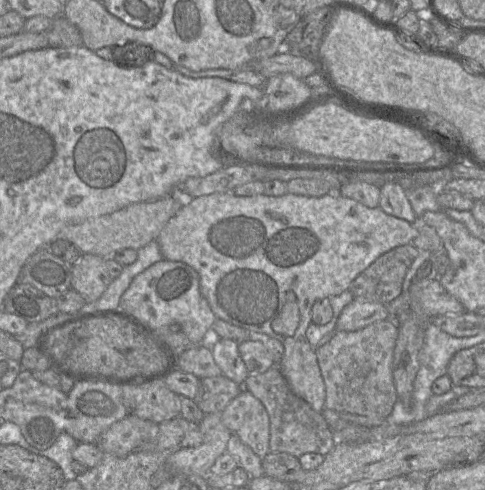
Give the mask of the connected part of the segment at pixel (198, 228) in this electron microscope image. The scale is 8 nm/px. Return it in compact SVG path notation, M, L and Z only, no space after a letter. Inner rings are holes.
M234 192L213 193L197 198L187 198L182 200L181 206L177 213L166 223L163 229L156 237L160 252L165 260L183 262L193 268L199 275L200 292L208 302L212 312L217 319L224 320L234 326L244 328L255 336L268 336L280 341L284 347L283 358L278 366L286 379L293 393L307 402L313 410L321 413L325 408L325 383L321 375L321 370L315 354L316 348L313 348L307 338L306 330L311 322L311 310L313 304L323 298L337 296L350 288L352 281L366 268L368 268L378 257L386 252L406 244L412 244L414 239L420 234L418 225L409 223L404 219L385 213L379 206L369 208L364 204L338 193L328 193L320 197L307 197L302 195L286 193L285 195L274 197L265 194L241 197L236 196ZM294 300L299 309L299 325L293 336L282 336L273 331L271 324L280 313L285 302Z

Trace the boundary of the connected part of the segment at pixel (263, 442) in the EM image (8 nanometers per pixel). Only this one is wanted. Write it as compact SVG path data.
M244 388L220 413L221 421L258 457L269 452L270 422L264 405Z

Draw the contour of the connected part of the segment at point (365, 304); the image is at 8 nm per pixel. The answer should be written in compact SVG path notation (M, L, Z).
M354 298L341 311L336 323L336 331L356 331L389 318L387 305Z

